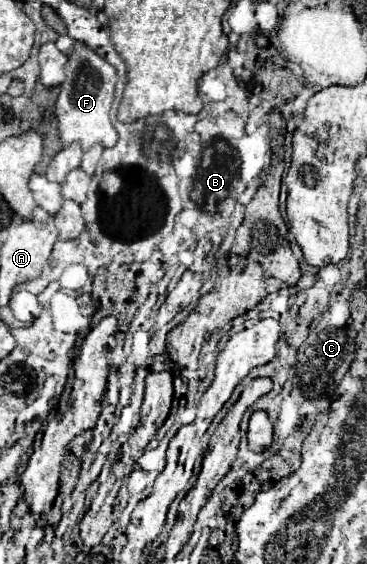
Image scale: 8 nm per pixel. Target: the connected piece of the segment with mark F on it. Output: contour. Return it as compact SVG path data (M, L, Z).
M77 45L75 51L69 53L65 75L67 77L61 85L61 93L55 105L57 131L63 147L73 141L79 141L83 151L91 149L97 143L103 147L113 147L117 143L117 131L111 125L109 109L113 103L113 91L117 81L115 67L111 67L103 57L93 53L89 47Z

